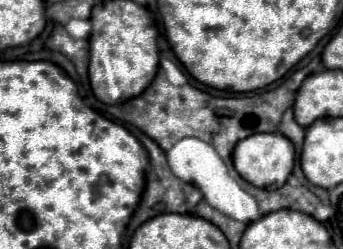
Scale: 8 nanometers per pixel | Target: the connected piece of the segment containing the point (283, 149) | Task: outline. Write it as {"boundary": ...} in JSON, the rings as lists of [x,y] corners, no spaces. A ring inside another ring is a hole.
{"boundary":[[[280,132],[274,134],[252,134],[244,140],[240,140],[234,148],[234,166],[238,170],[238,174],[250,182],[256,188],[266,188],[266,190],[276,190],[280,186],[284,186],[284,182],[288,180],[292,166],[294,166],[294,146],[292,142],[282,136]]]}

